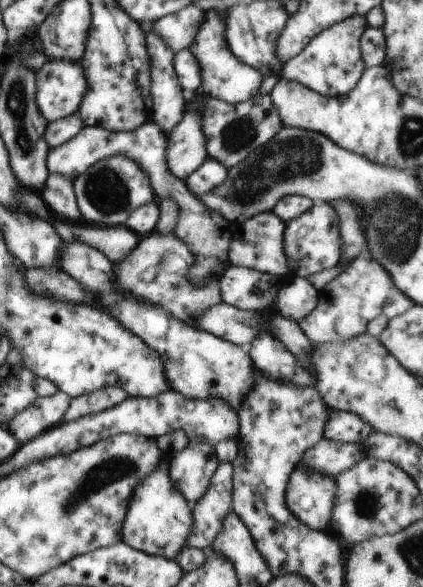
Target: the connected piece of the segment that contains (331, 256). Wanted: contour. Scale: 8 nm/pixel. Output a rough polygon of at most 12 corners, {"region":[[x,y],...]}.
{"region":[[329,203],[285,226],[289,272],[308,278],[334,268],[340,219]]}

